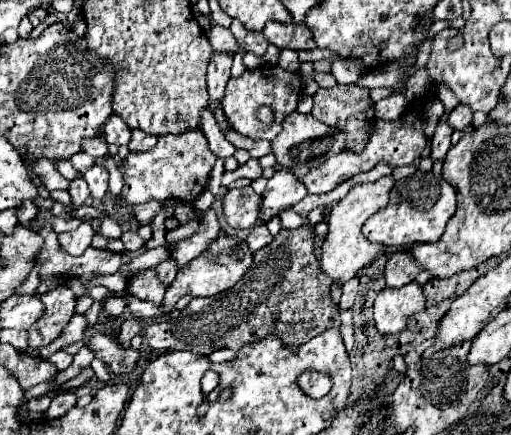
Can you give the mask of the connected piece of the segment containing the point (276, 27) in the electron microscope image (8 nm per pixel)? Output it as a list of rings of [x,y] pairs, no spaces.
[[[268,21],[268,25],[264,27],[264,37],[280,47],[280,49],[294,49],[294,51],[300,51],[300,49],[314,49],[316,43],[312,41],[312,33],[308,27],[304,25],[298,25],[298,23],[278,23],[278,21]]]

